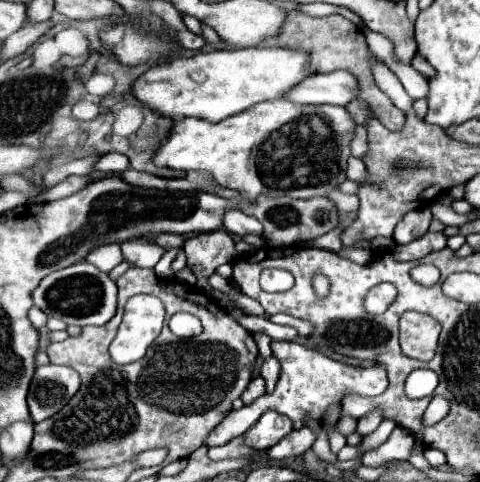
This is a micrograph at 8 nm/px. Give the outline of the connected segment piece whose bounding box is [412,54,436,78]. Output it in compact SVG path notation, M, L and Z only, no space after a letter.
M416 54L416 56L414 56L412 64L414 64L414 68L416 68L420 74L424 74L426 78L432 78L432 76L436 74L436 70L432 70L432 66L430 66L430 64L420 56L420 54Z

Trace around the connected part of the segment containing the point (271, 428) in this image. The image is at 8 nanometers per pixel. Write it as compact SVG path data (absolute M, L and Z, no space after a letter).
M274 410L260 416L260 420L244 434L244 440L250 448L264 450L274 446L280 438L284 438L292 430L292 420Z

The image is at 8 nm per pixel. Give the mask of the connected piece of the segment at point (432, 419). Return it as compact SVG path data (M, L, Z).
M434 396L432 402L428 404L426 412L424 412L424 418L422 418L424 426L432 426L432 424L440 422L440 420L448 414L448 408L450 408L450 406L448 406L448 402L444 402L442 396Z

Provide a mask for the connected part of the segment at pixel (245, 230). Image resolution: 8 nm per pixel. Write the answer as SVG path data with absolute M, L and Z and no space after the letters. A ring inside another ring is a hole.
M230 210L230 212L226 212L226 216L224 216L224 228L226 228L230 234L240 236L240 238L246 236L246 234L258 234L258 236L262 236L262 238L268 242L268 238L264 236L264 230L262 230L262 226L260 226L260 222L258 222L256 218L252 218L252 216L240 212L240 210Z

